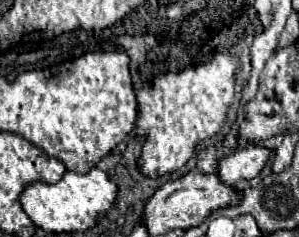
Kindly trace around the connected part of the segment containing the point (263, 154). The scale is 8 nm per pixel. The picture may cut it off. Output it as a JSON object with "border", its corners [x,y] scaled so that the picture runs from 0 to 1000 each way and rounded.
{"border":[[[833,612],[779,654],[753,662],[732,679],[726,738],[739,747],[746,772],[786,781],[813,755],[846,755],[873,730],[873,713],[900,688],[906,671],[906,629],[886,612]]]}

